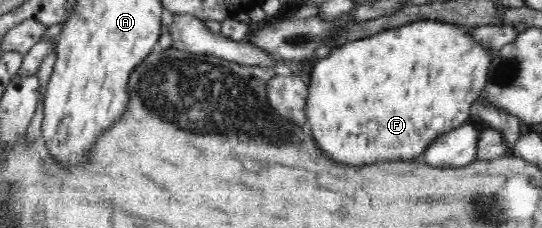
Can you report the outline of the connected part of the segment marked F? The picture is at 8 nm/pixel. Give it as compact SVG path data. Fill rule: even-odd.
M423 19L417 22L404 24L397 28L382 30L379 34L363 37L359 40L346 42L341 46L331 48L329 55L320 58L312 67L310 83L308 84L308 100L305 106L307 123L309 123L311 136L315 144L325 152L325 156L331 156L335 162L361 166L361 164L373 164L383 160L415 161L420 160L425 150L443 135L455 131L460 124L470 121L471 115L476 110L476 102L479 100L484 86L490 79L490 64L495 58L491 56L491 49L477 43L469 28L457 24L451 24L437 19Z

